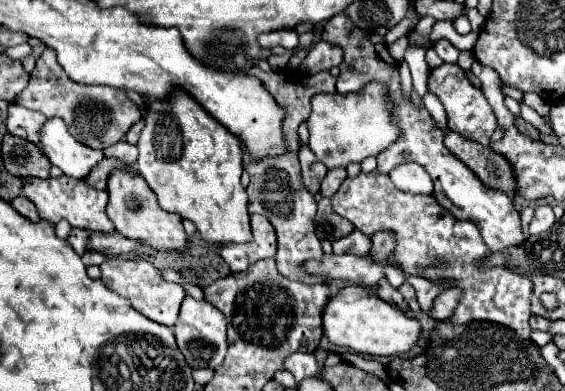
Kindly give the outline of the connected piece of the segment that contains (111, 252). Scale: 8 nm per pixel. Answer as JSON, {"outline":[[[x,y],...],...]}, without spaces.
{"outline":[[[92,232],[88,238],[88,250],[86,252],[100,252],[104,256],[118,256],[118,254],[126,254],[130,250],[136,250],[140,246],[142,246],[140,242],[128,240],[120,232],[110,232],[110,234]]]}

